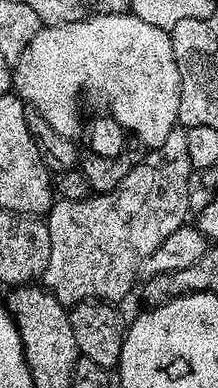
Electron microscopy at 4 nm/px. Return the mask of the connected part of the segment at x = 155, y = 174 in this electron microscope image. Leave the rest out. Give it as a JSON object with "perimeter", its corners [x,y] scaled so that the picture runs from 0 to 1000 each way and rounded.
{"perimeter":[[[853,332],[789,335],[739,376],[674,389],[670,407],[610,428],[578,464],[560,464],[523,495],[422,500],[394,515],[353,521],[243,518],[239,539],[211,554],[229,598],[229,680],[193,727],[303,794],[408,773],[546,781],[546,768],[578,765],[633,719],[656,665],[688,660],[688,649],[706,649],[706,639],[725,639],[725,629],[743,629],[780,598],[867,570],[862,477],[890,469],[890,441],[853,371]]]}

